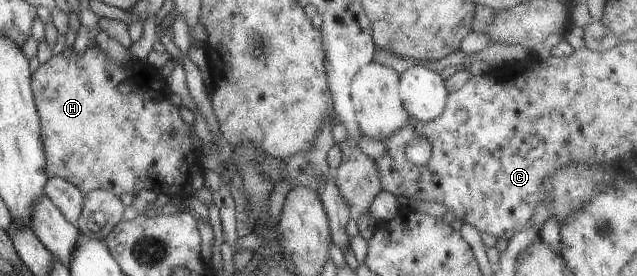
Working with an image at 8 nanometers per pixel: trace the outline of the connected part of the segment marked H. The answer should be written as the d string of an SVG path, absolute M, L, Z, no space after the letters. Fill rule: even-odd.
M91 40L82 53L75 52L72 47L65 47L62 52L56 55L53 54L45 63L39 64L35 72L30 75L30 88L32 89L34 106L40 121L44 172L48 178L56 177L64 179L66 182L71 182L71 185L79 189L82 194L86 194L91 190L104 189L119 197L123 193L136 194L141 189L152 189L156 193L168 195L171 200L176 202L188 199L197 188L204 185L203 167L199 160L200 155L194 154L193 141L190 136L193 131L178 116L178 107L174 107L169 102L171 94L167 91L167 86L163 76L160 74L160 70L153 69L151 65L147 65L145 60L130 59L125 63L115 63L101 51L95 40ZM122 81L127 81L130 85L130 91L126 95L121 95L116 88L116 85Z

